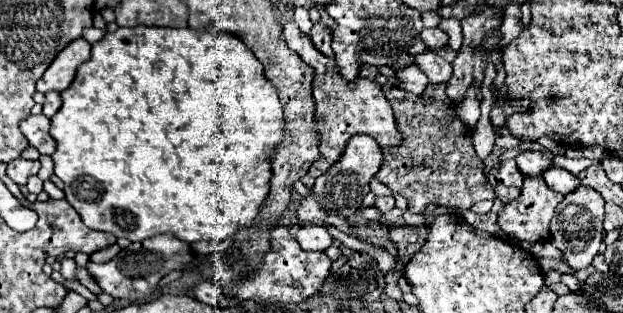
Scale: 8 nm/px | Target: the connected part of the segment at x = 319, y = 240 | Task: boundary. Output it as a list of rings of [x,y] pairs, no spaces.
[[[318,224],[300,226],[296,240],[302,246],[302,250],[308,250],[308,252],[310,250],[326,250],[332,244],[332,236],[328,234],[328,230]]]

